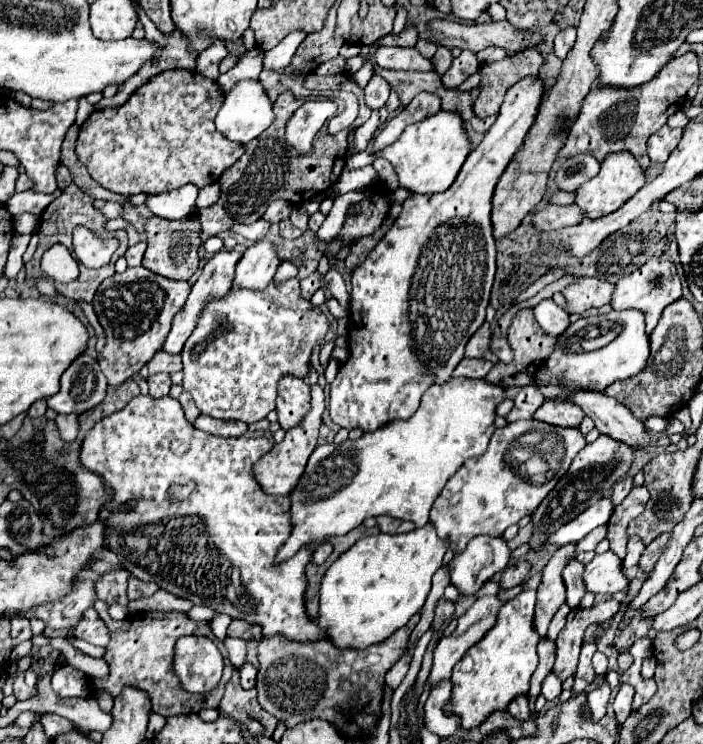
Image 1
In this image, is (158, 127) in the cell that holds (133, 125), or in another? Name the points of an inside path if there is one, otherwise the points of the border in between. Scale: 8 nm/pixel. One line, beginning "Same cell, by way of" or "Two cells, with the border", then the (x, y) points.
Same cell, by way of (151, 139)

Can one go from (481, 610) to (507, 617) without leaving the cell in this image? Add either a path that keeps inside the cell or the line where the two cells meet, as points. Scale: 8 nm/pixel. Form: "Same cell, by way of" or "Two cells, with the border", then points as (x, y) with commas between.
Two cells, with the border (451, 681), (454, 666), (494, 626), (498, 610), (504, 603)

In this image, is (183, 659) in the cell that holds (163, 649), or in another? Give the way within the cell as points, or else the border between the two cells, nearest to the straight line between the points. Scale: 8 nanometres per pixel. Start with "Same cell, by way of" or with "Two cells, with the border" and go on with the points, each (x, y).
Two cells, with the border (174, 654), (174, 672), (177, 673), (178, 678), (181, 680), (182, 688), (193, 694), (203, 694)

